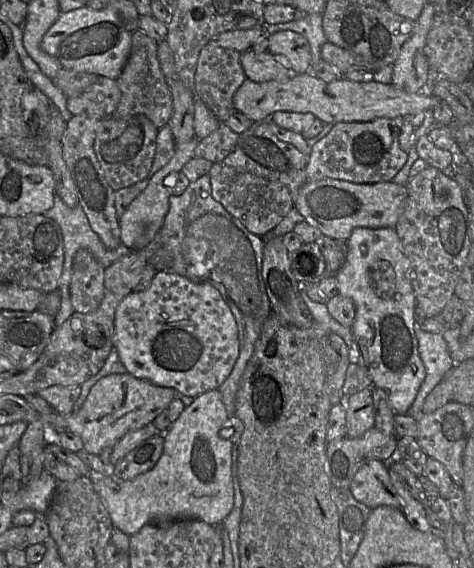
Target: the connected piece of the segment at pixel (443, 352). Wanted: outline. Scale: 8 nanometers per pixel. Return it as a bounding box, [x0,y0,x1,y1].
[407,322,456,419]

